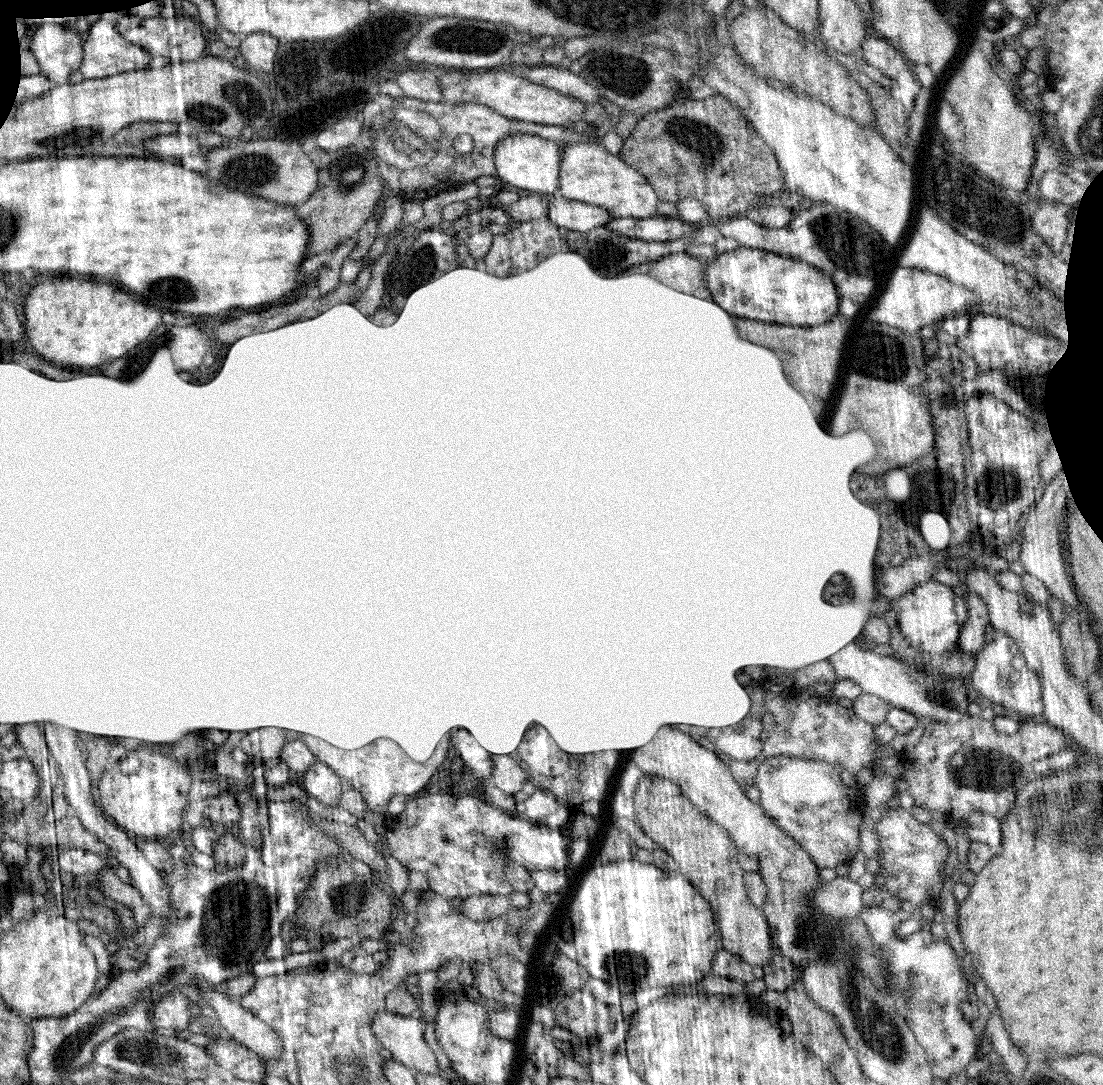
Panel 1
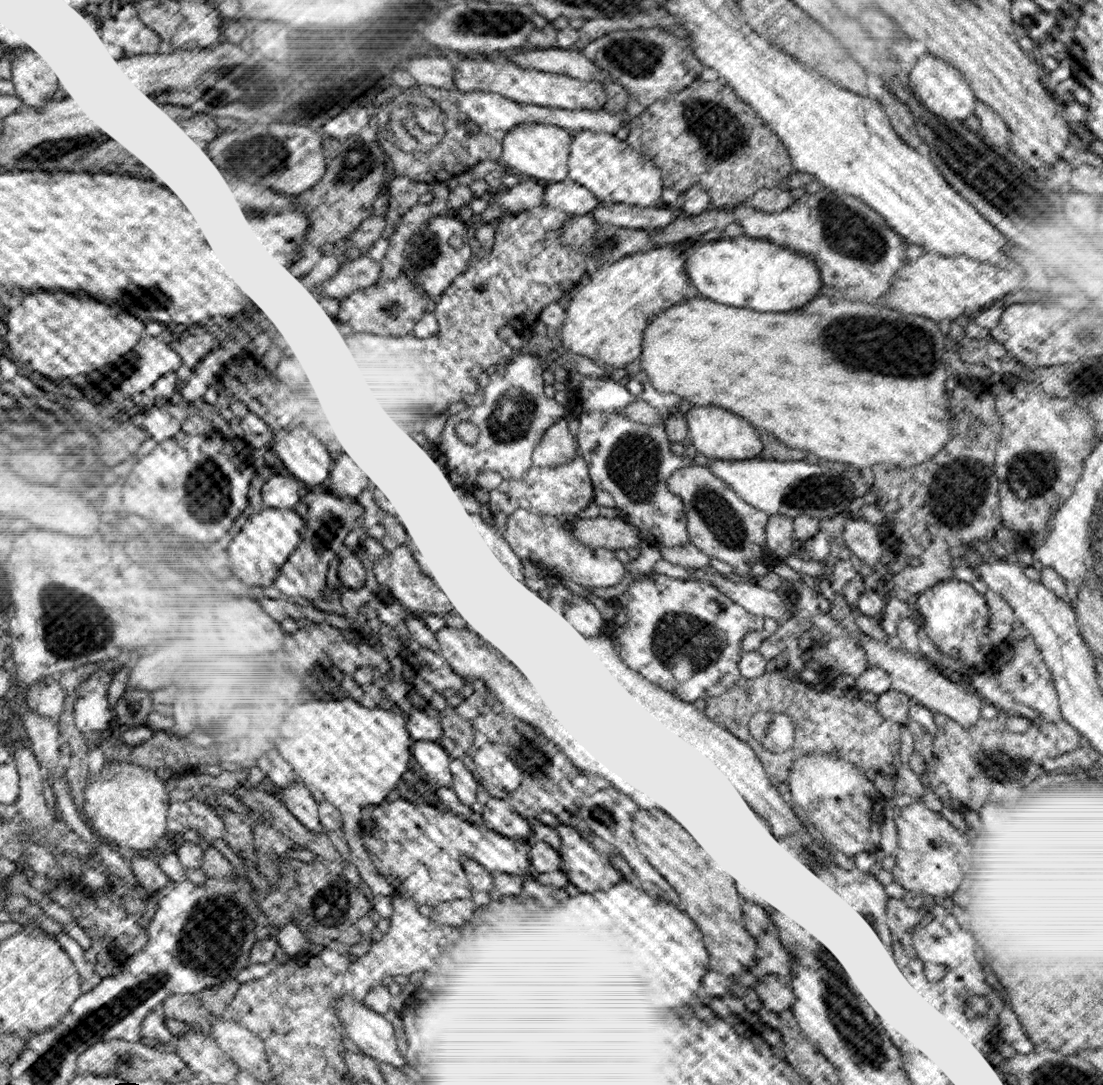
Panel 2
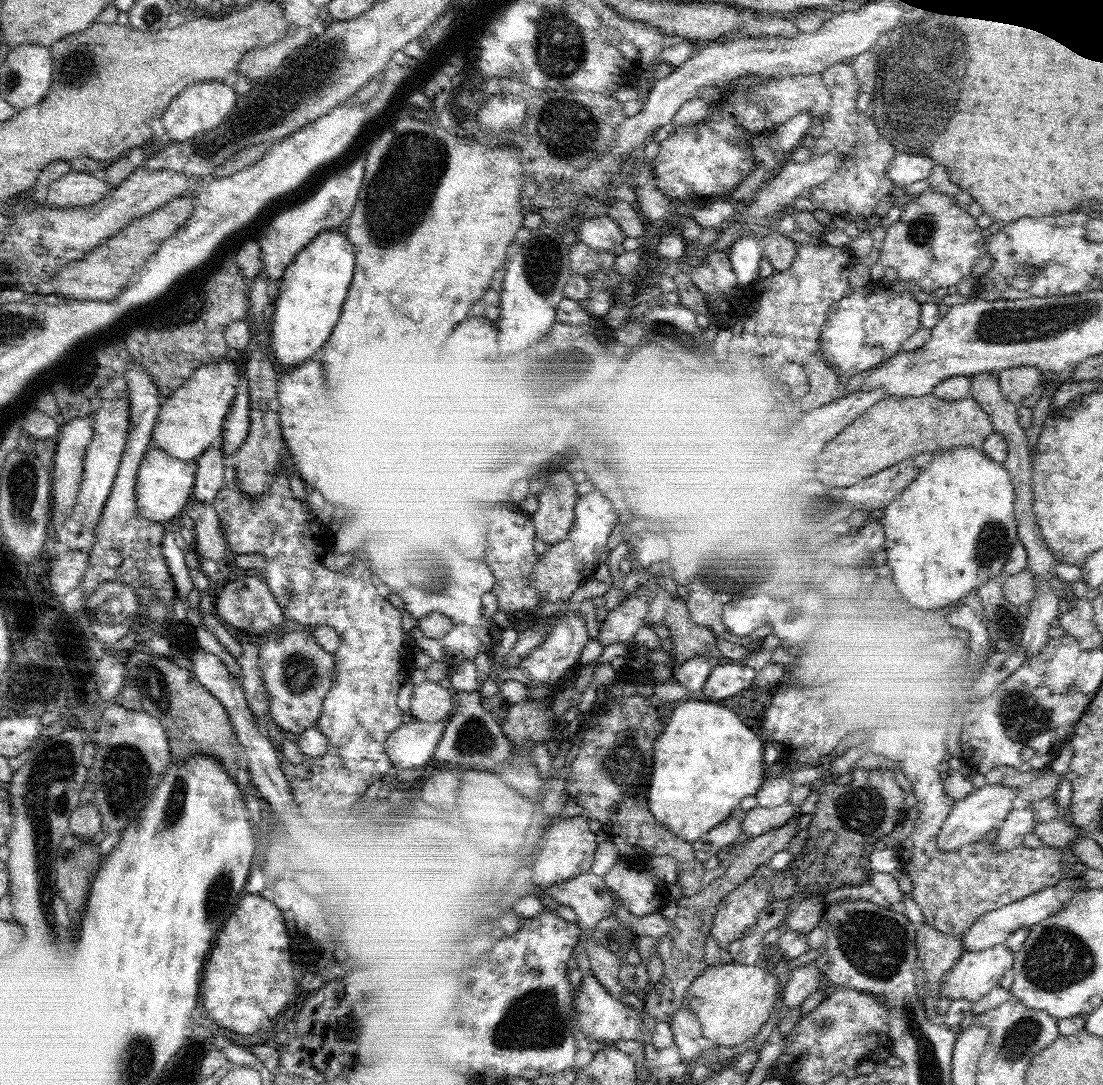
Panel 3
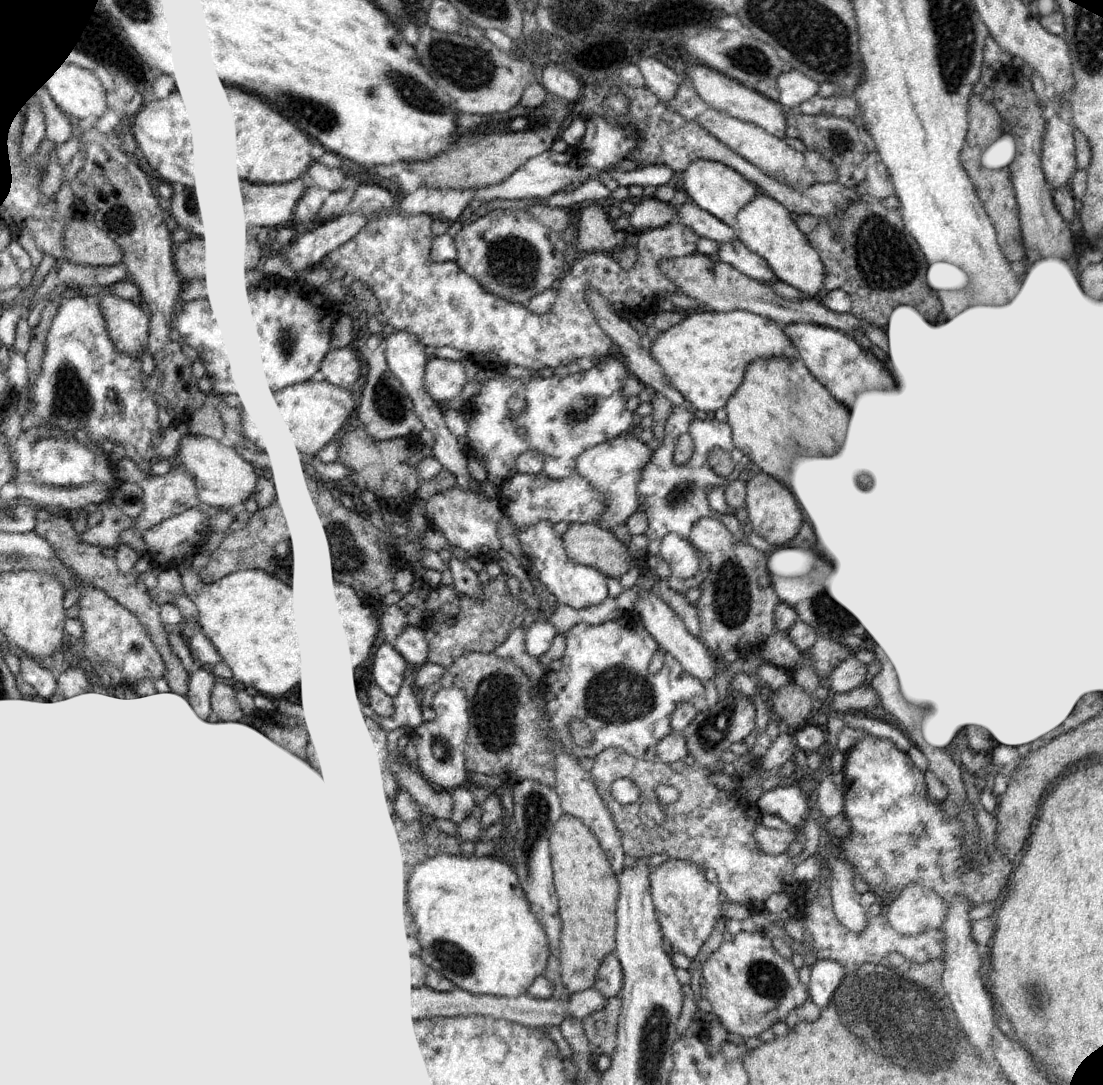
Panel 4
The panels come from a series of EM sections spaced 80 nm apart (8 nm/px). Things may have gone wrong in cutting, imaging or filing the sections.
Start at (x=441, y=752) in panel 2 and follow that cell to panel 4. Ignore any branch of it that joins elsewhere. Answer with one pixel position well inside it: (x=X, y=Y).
(x=389, y=667)

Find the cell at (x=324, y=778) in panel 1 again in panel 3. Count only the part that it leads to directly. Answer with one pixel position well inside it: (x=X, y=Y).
(x=761, y=819)

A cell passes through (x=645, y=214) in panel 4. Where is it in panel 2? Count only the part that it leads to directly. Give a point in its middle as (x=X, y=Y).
(x=528, y=195)

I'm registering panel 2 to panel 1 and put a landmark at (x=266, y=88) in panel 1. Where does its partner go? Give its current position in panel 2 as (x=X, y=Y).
(x=280, y=73)

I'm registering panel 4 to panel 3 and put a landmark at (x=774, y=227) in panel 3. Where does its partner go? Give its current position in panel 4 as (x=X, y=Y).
(x=805, y=842)

